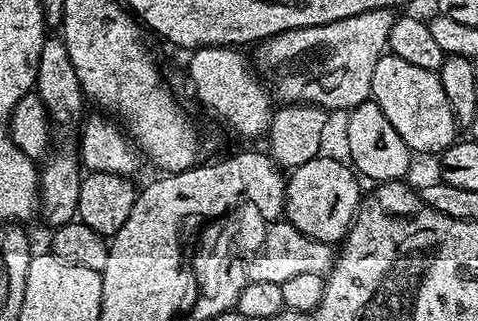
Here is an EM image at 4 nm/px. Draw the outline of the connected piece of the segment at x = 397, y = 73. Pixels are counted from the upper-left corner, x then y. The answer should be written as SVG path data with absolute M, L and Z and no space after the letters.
M388 52L382 54L379 64L375 64L375 76L371 76L372 101L383 108L383 116L391 120L391 128L399 132L399 136L409 145L410 151L417 154L440 155L452 142L458 141L459 127L455 116L451 112L451 104L447 104L447 96L443 92L440 77L427 68L418 68L416 64L407 64L407 60L399 60L399 56Z

